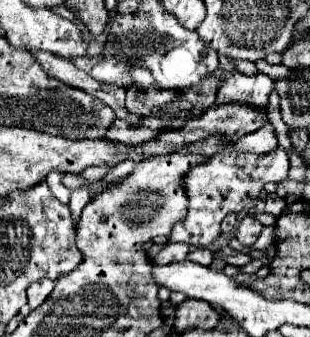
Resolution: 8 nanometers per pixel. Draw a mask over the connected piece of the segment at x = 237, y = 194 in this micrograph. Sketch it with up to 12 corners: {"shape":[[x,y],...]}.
{"shape":[[228,137],[182,177],[188,211],[170,241],[208,247],[228,213],[286,179],[286,151]]}

